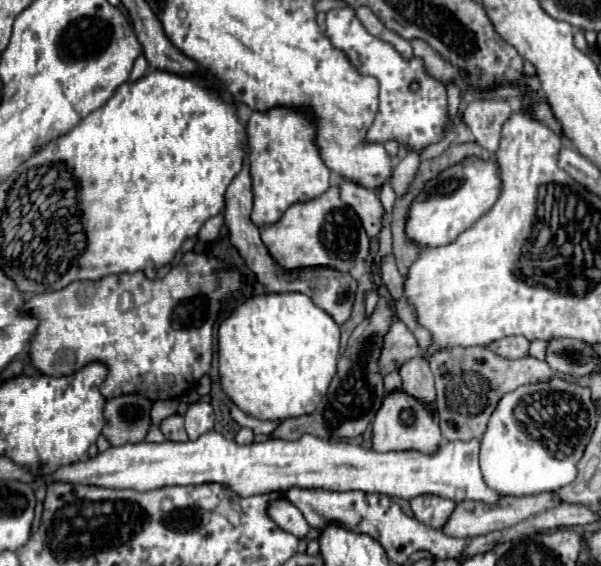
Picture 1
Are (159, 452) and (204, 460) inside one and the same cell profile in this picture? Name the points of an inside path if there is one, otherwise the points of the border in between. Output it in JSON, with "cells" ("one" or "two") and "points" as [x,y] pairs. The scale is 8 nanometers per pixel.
{"cells":"one","points":[[182,460]]}

